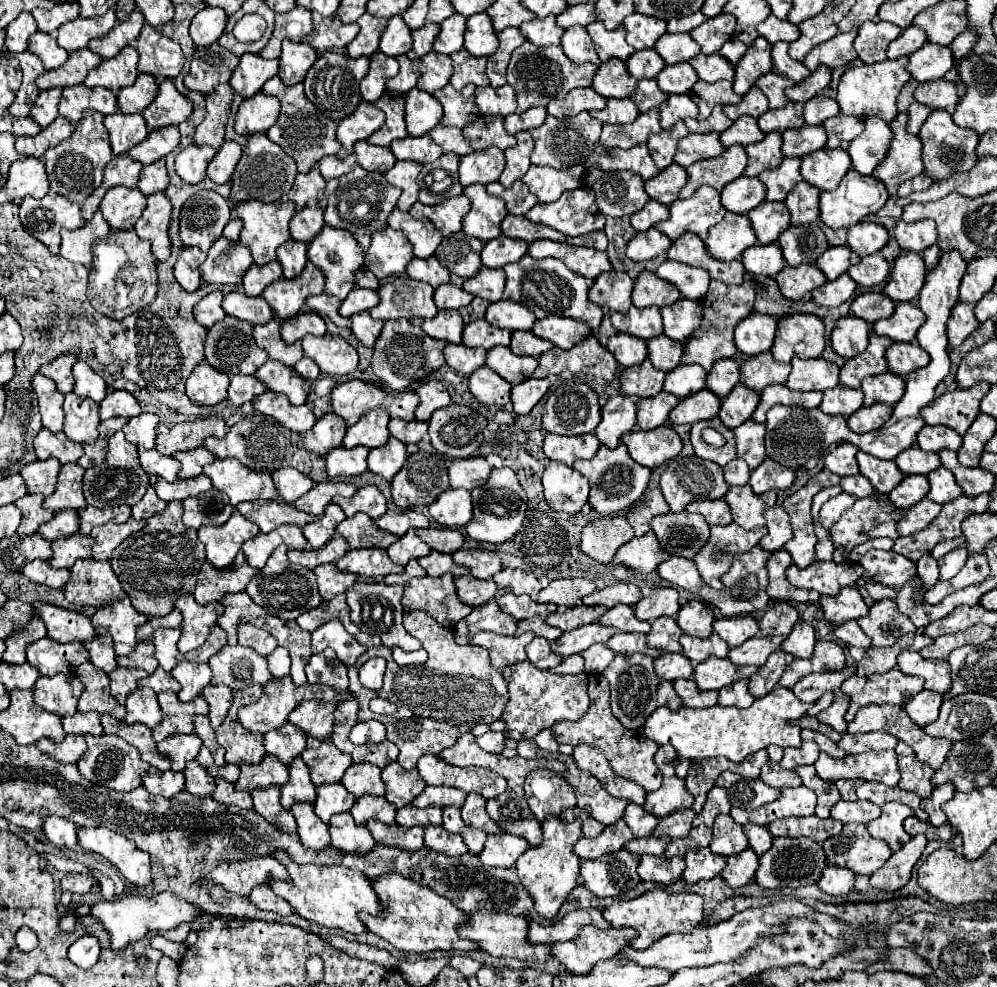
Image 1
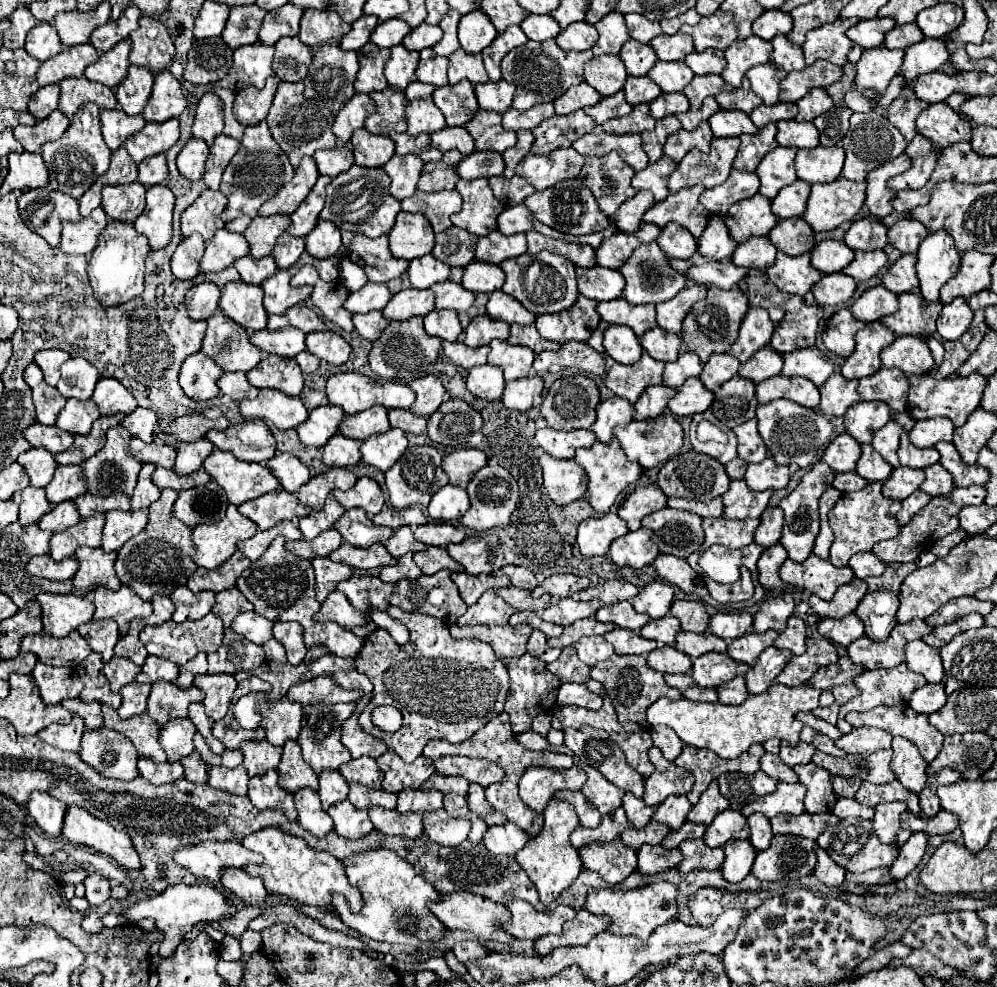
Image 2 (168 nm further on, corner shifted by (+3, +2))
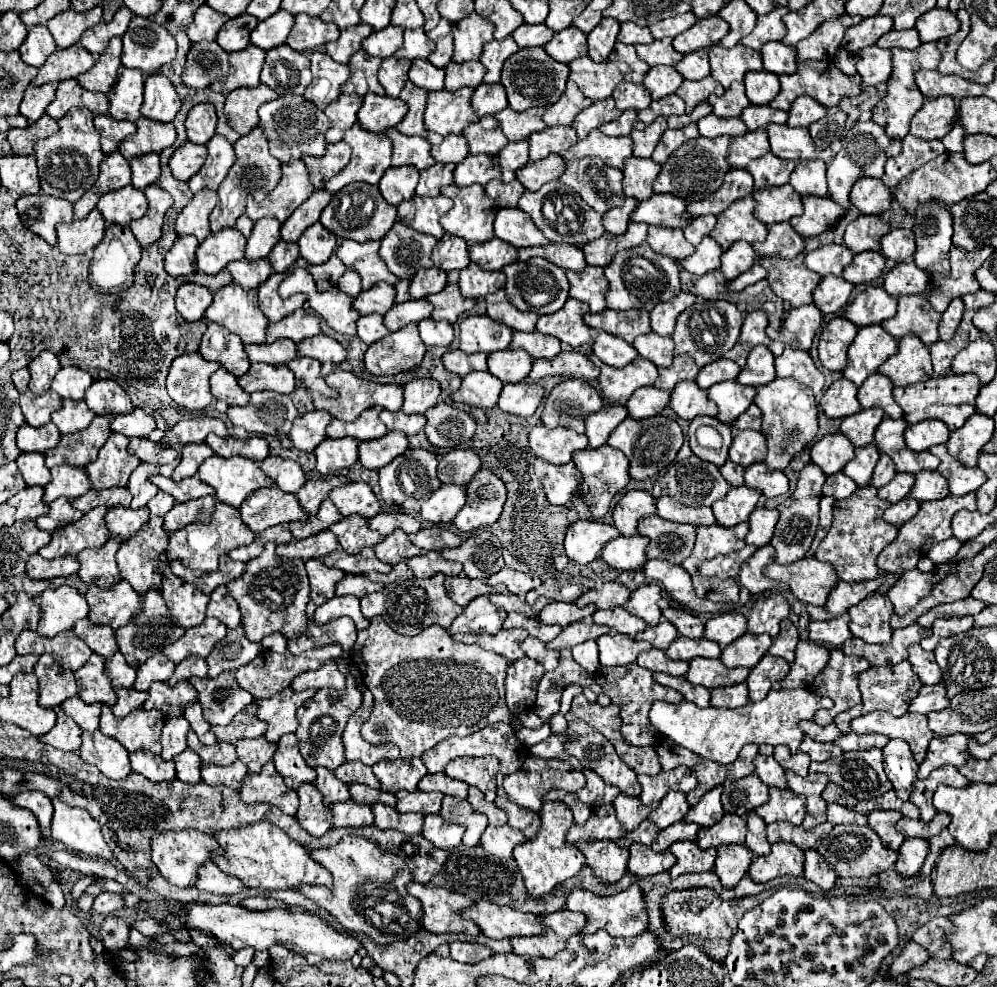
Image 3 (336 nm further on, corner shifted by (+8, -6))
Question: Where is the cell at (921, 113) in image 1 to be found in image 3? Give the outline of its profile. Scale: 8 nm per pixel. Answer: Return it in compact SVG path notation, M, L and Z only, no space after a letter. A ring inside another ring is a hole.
M926 42L926 44L920 44L916 50L902 50L902 48L894 48L892 50L892 74L888 78L888 92L886 96L882 98L880 104L874 106L874 114L872 114L872 120L876 124L880 124L886 134L890 138L904 138L908 134L908 122L910 118L920 110L922 102L924 102L924 96L920 94L916 82L914 82L914 76L912 72L918 70L918 68L936 68L940 62L940 52L936 48L936 42Z

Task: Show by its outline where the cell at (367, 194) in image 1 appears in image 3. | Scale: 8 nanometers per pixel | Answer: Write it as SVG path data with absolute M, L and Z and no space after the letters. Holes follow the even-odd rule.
M356 182L356 184L344 186L338 194L332 196L332 202L324 208L320 222L324 228L328 228L332 234L336 234L340 238L350 238L356 242L382 240L384 234L396 222L396 208L382 198L378 186ZM336 230L342 230L342 232L336 232Z

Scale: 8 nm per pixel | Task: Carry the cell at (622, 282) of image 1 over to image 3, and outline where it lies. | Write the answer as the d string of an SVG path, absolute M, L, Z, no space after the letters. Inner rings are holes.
M586 266L582 272L566 272L570 282L570 296L582 300L590 306L590 312L600 312L606 308L604 290L606 278L604 270L598 266Z

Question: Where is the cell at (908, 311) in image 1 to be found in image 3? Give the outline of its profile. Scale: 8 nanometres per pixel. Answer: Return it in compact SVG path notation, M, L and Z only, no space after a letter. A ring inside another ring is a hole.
M924 294L902 296L898 298L898 312L896 316L882 322L882 328L892 334L896 340L906 336L908 332L916 332L926 346L938 340L938 322L940 312L936 312Z

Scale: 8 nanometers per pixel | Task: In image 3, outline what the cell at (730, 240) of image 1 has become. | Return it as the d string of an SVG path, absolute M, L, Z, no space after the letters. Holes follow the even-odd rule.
M704 236L702 242L696 246L694 254L680 260L680 266L696 276L702 276L710 270L720 268L720 256L722 256L722 248L718 244L714 244L714 240L710 236Z

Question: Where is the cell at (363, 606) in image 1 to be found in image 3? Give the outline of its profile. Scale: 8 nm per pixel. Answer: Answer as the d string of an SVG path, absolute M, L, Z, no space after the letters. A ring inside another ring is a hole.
M346 574L346 576L336 584L336 594L338 594L338 596L346 596L346 594L366 596L366 594L376 592L376 590L382 590L382 584L376 584L376 582L368 580L368 578L362 576L362 574L358 574L358 576Z

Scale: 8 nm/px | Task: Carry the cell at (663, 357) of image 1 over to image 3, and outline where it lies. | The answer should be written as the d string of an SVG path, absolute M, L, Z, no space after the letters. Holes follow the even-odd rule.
M646 334L646 336L638 336L634 342L634 348L638 350L638 354L650 362L654 362L658 368L666 368L672 364L674 358L674 342L670 336L660 336L660 334Z

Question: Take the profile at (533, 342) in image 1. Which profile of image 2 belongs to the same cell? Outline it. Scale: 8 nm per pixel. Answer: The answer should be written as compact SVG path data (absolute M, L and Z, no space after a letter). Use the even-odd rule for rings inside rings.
M511 326L511 336L507 340L509 344L519 344L519 346L527 346L531 348L535 354L539 354L541 350L557 350L559 344L545 340L539 336L539 332L535 330L535 326Z

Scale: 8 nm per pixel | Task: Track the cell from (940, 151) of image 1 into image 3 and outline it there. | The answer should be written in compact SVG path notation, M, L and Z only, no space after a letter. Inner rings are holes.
M952 96L924 98L922 108L910 120L910 134L926 140L940 140L952 130L956 114L956 100Z

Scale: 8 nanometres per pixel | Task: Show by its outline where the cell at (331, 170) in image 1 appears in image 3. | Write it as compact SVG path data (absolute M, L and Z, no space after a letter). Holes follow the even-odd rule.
M346 142L328 144L324 156L320 156L320 158L302 156L302 160L308 168L310 182L316 188L322 188L324 182L328 182L334 174L338 174L350 162L350 146Z

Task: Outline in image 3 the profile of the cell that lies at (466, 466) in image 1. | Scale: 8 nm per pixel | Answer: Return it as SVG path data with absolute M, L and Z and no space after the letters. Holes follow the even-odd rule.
M450 450L440 458L438 478L442 484L460 482L468 484L480 470L480 458L474 450Z

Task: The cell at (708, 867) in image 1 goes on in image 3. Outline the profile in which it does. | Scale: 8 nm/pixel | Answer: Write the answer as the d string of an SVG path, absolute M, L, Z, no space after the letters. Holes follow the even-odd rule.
M674 842L670 852L676 856L676 864L668 870L672 876L680 876L684 872L706 872L712 870L716 860L716 848L702 850L696 842Z

